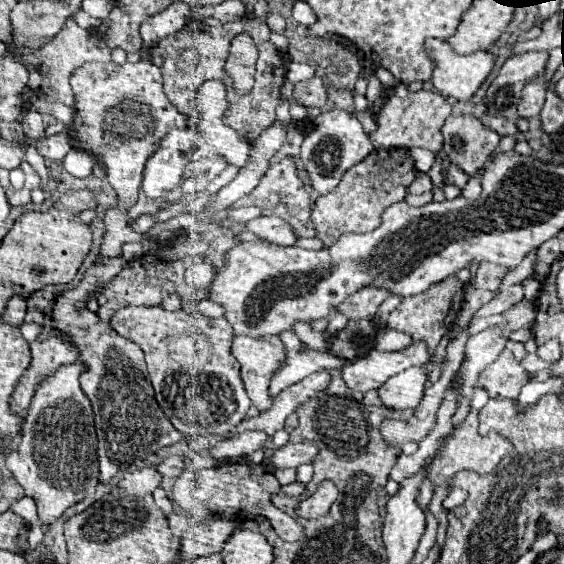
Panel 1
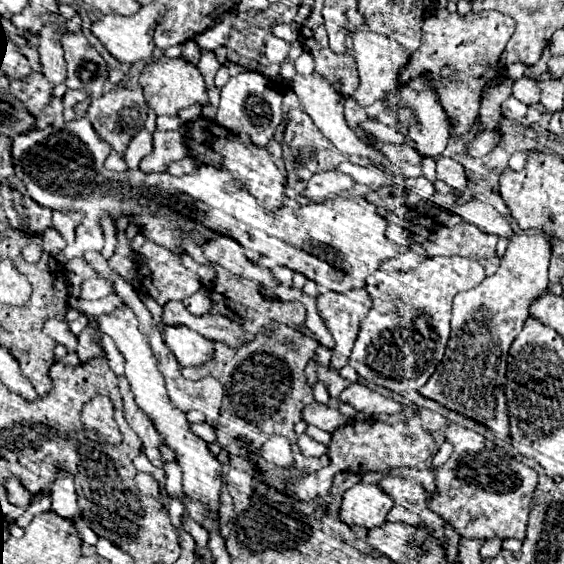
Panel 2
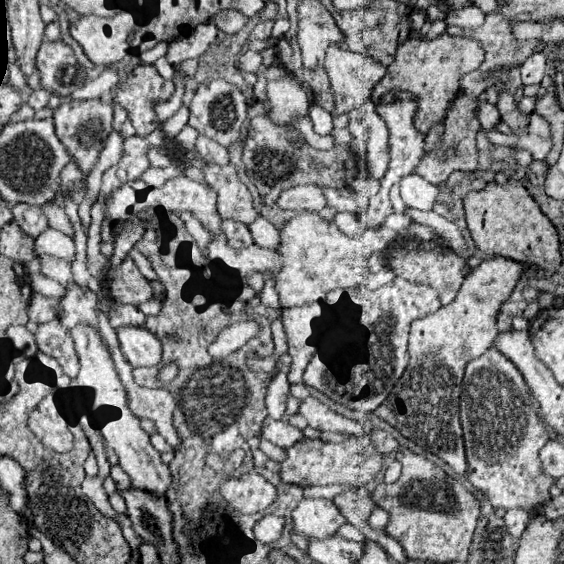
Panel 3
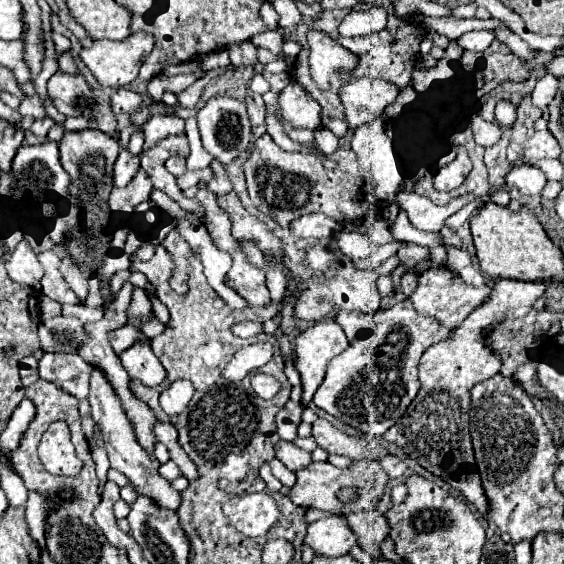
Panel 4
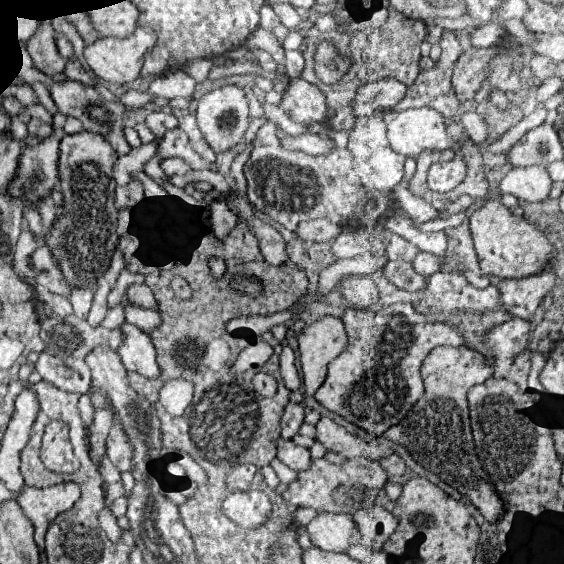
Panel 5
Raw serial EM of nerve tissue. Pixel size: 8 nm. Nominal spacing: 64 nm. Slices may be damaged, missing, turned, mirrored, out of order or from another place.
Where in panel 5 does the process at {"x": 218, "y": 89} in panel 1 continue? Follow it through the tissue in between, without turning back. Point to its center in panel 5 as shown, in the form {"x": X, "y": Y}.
{"x": 386, "y": 93}

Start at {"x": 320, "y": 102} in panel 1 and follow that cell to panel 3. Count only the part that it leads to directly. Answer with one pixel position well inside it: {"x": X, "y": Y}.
{"x": 251, "y": 62}

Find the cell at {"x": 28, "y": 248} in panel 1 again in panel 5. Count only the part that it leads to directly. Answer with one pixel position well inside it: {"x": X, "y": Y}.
{"x": 509, "y": 247}

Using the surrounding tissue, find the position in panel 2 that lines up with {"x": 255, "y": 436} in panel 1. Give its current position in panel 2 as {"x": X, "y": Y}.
{"x": 346, "y": 394}

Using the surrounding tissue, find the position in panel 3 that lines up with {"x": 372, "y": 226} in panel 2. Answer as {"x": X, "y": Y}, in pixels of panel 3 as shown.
{"x": 334, "y": 245}

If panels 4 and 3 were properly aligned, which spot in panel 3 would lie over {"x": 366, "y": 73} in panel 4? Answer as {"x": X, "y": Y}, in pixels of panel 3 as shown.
{"x": 359, "y": 48}

